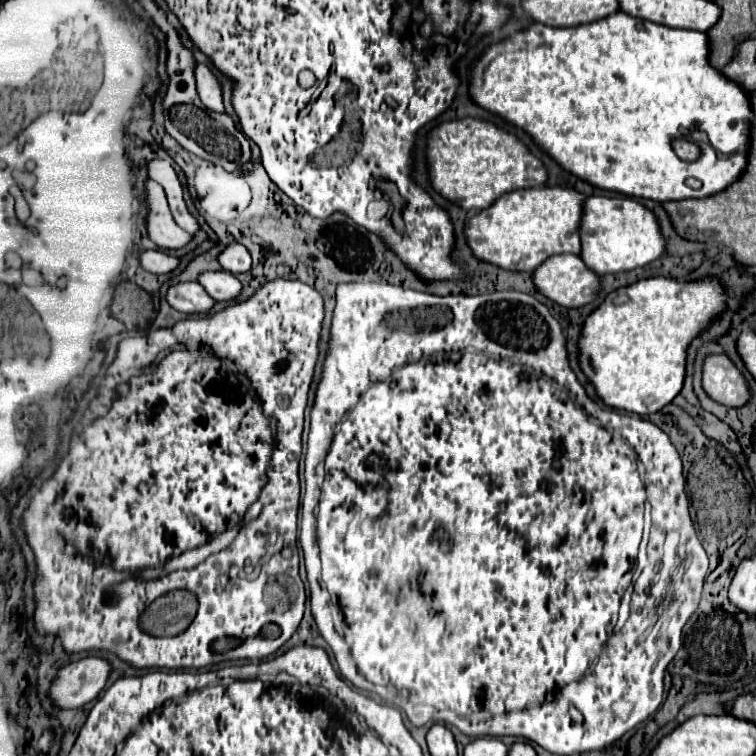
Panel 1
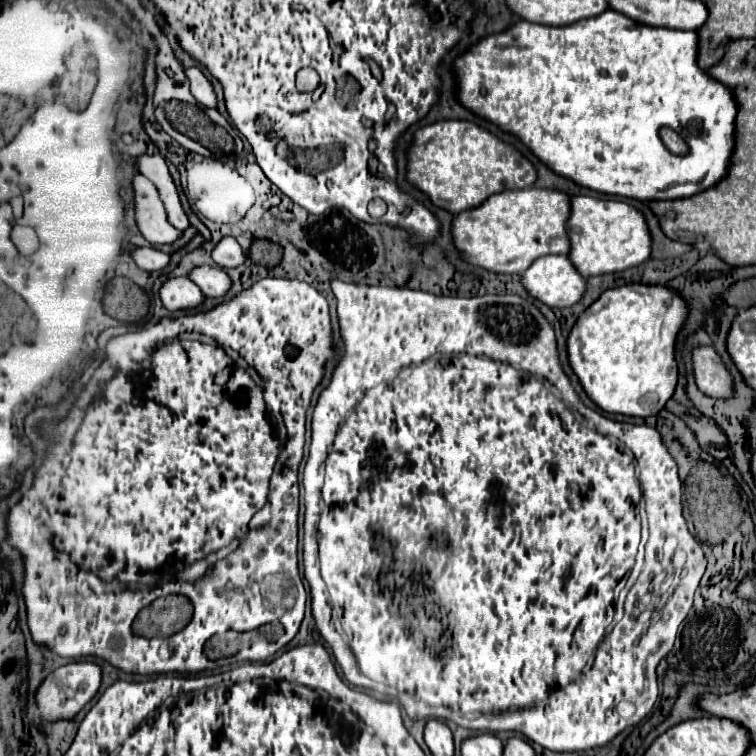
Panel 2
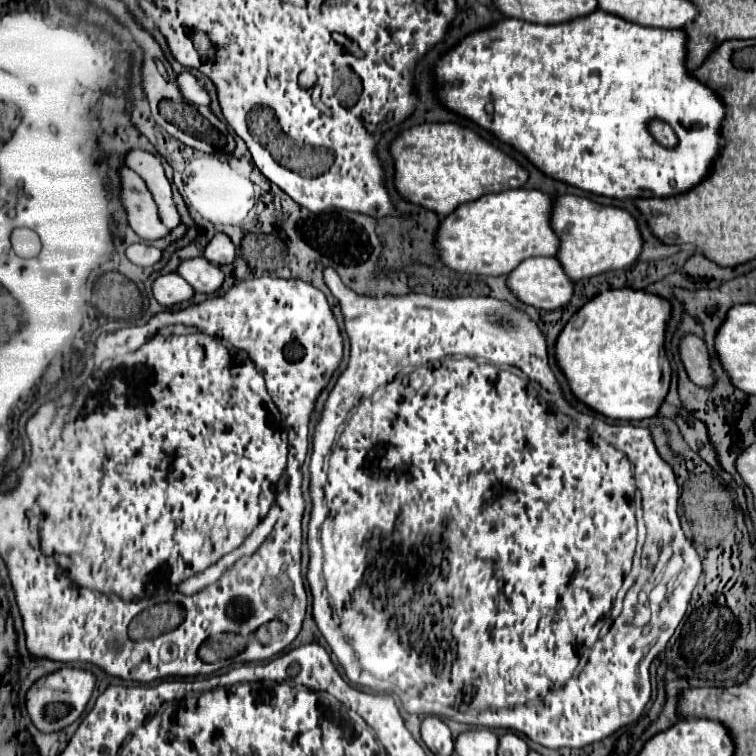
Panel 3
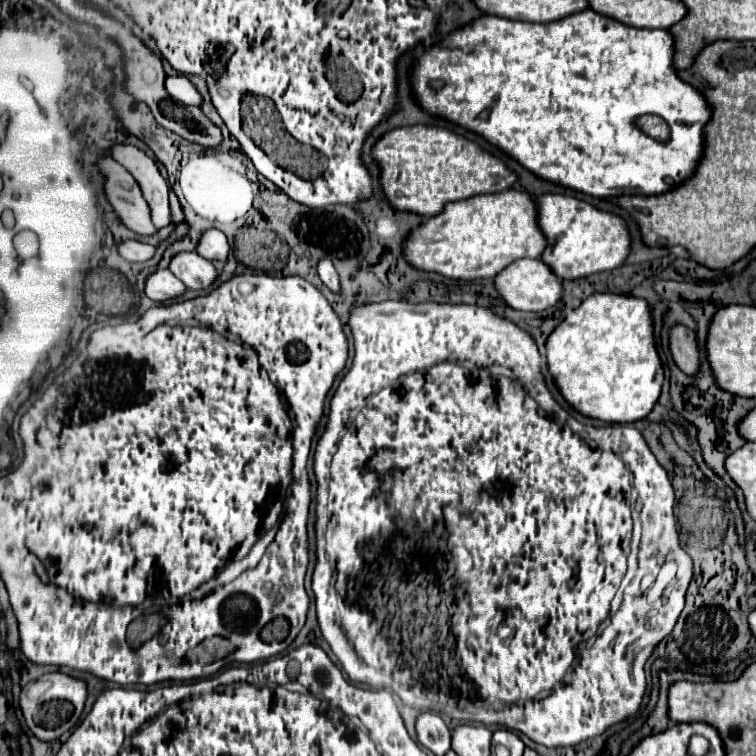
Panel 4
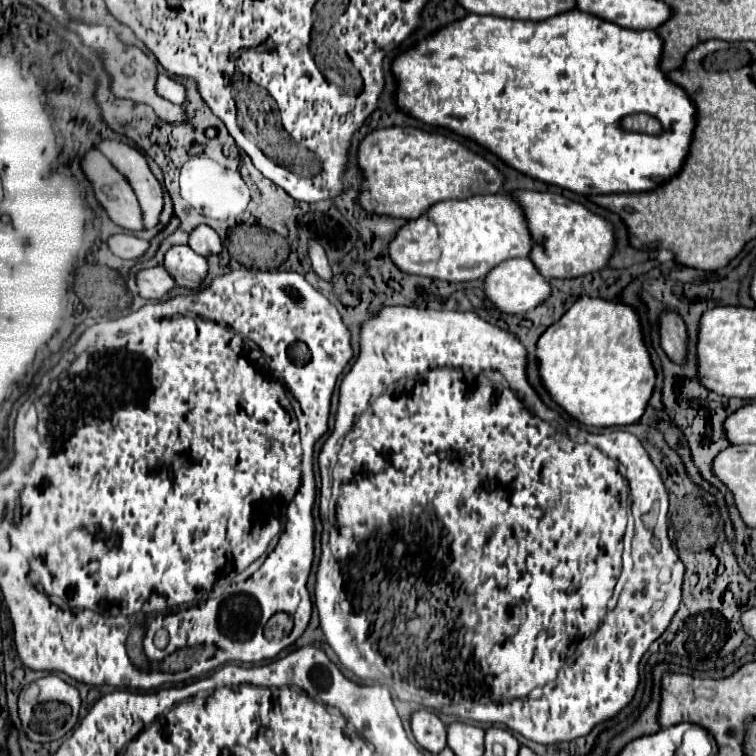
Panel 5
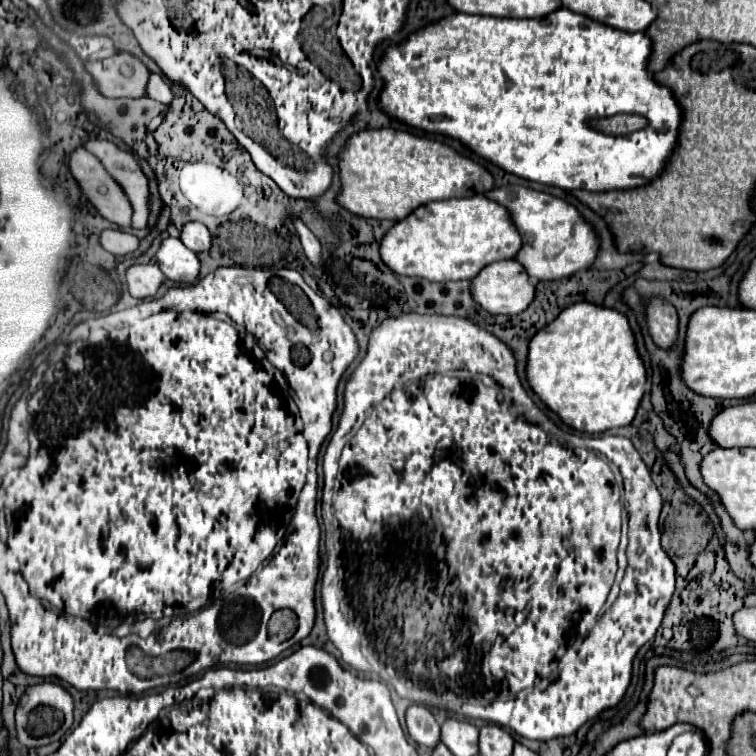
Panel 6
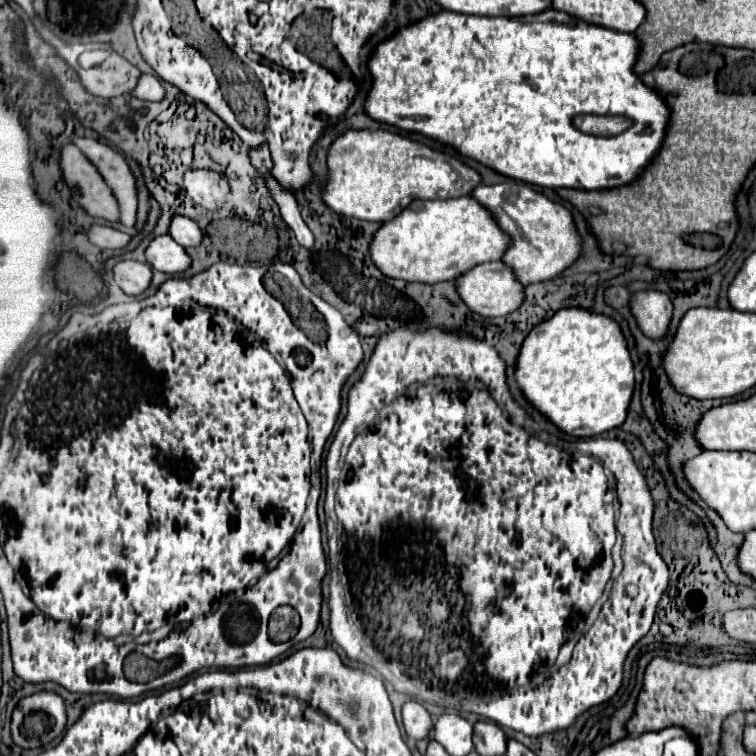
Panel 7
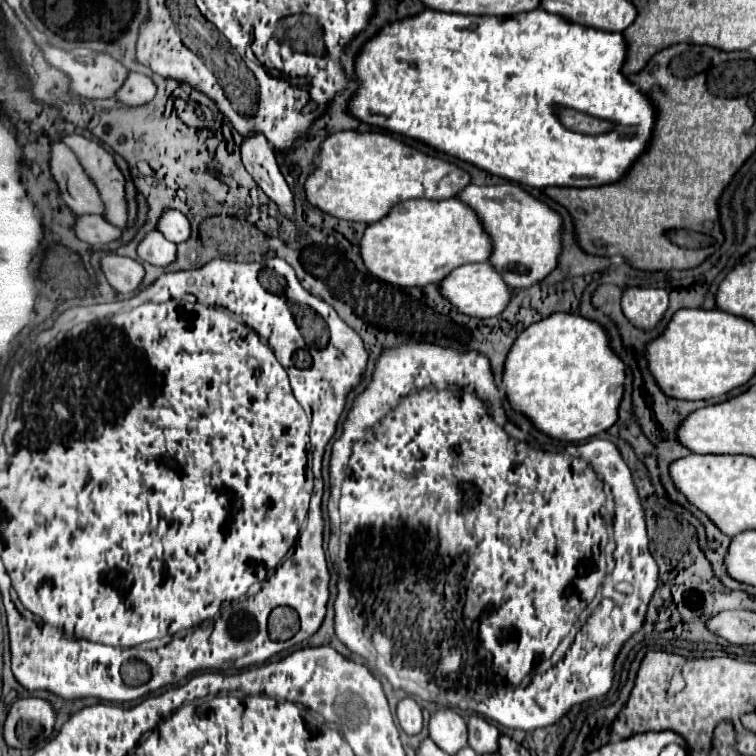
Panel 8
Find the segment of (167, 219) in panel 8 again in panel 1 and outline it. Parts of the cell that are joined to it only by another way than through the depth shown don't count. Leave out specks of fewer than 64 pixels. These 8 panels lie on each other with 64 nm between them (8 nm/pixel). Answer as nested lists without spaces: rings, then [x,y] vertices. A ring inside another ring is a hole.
[[[238,242],[228,246],[220,254],[218,262],[224,266],[224,270],[228,270],[232,274],[240,274],[240,272],[250,272],[252,270],[252,256],[250,256],[250,252]]]

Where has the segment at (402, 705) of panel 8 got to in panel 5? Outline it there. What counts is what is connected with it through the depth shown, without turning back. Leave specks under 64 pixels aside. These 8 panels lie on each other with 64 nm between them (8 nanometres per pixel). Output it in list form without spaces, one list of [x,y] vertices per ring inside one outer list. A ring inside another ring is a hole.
[[[426,708],[412,714],[412,734],[416,742],[432,754],[438,754],[442,748],[446,748],[446,726],[434,712]]]

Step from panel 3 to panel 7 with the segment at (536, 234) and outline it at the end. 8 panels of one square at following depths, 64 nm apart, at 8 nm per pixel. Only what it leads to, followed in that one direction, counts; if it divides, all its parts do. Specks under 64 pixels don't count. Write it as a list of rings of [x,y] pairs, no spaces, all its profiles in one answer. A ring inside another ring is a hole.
[[[472,196],[450,200],[416,200],[394,220],[382,224],[370,244],[374,264],[388,278],[400,278],[406,282],[436,284],[444,280],[456,280],[482,262],[502,260],[508,250],[508,234],[496,224],[494,216],[480,206]]]

